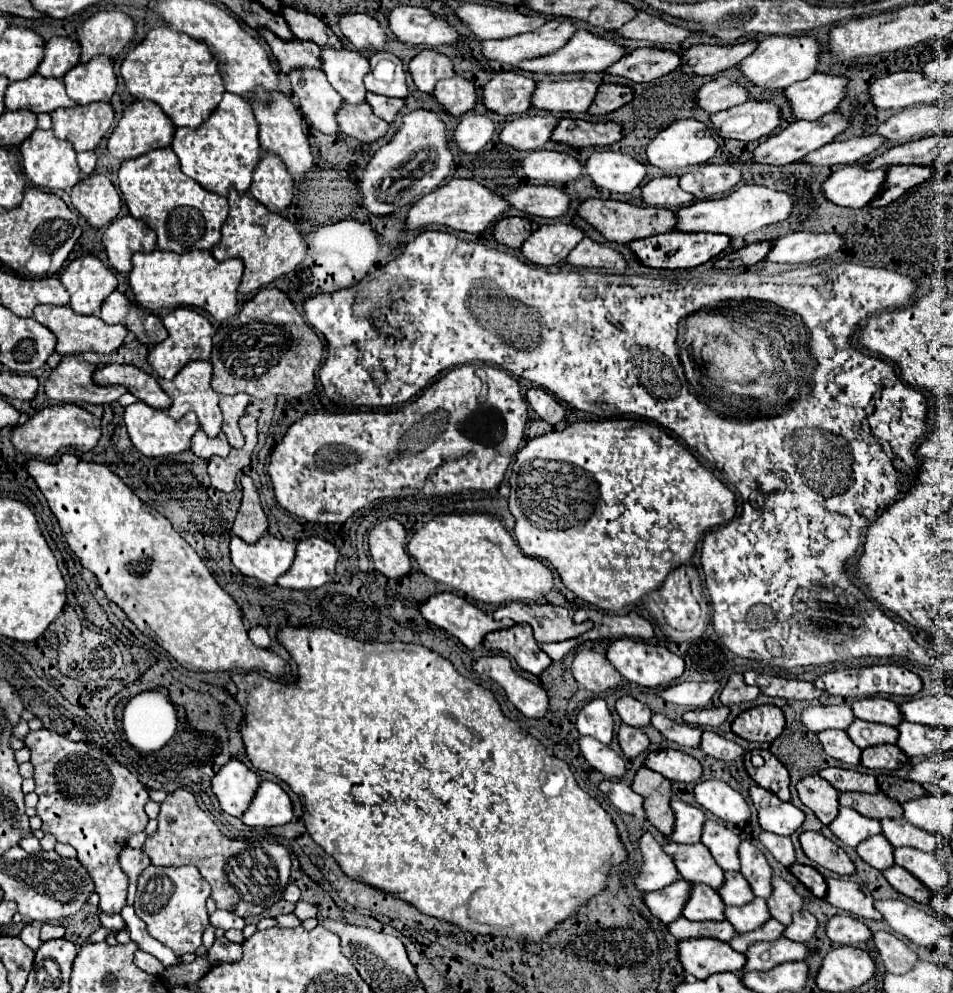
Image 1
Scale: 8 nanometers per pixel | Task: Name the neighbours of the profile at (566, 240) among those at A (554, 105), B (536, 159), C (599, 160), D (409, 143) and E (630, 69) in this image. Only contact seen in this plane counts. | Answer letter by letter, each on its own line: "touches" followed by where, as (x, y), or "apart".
A: apart
B: apart
C: apart
D: apart
E: apart

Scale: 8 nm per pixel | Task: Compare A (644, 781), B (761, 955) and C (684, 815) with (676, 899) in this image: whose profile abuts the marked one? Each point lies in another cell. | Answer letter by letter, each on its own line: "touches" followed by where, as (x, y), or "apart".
A: apart
B: apart
C: apart

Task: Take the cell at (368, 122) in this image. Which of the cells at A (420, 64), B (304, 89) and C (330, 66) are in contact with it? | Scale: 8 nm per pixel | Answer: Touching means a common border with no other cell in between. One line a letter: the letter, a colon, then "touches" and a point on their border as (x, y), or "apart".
A: apart
B: touches (334, 116)
C: touches (353, 103)

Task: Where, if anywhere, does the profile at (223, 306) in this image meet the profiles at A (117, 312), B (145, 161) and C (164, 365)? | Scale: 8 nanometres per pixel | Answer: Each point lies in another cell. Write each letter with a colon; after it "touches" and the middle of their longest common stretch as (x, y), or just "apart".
A: touches (144, 309)
B: touches (185, 252)
C: touches (196, 310)

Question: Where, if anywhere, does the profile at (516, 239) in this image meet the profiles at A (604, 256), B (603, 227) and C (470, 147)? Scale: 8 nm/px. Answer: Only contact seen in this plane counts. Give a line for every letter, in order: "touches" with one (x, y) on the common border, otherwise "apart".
A: apart
B: apart
C: apart

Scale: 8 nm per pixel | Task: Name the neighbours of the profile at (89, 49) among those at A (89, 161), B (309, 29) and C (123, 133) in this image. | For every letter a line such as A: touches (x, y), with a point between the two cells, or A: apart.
A: apart
B: apart
C: apart

